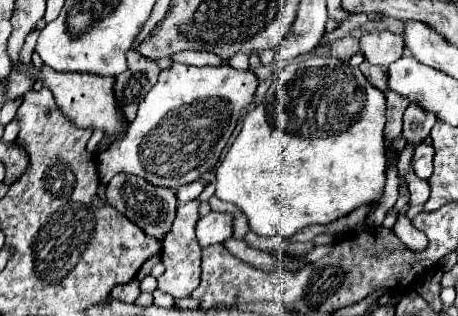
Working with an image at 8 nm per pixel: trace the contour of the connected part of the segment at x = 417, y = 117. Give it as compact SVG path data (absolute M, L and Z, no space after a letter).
M410 104L404 112L404 136L410 144L420 144L432 130L436 118L432 118L426 110L420 110L420 106Z

